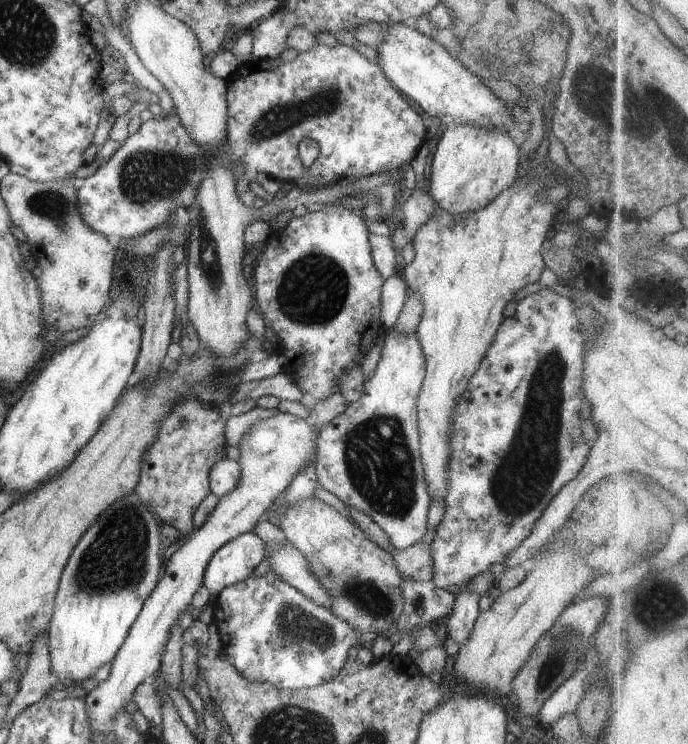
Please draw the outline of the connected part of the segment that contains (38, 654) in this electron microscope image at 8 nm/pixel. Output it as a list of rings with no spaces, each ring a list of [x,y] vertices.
[[[38,632],[34,644],[28,654],[28,668],[19,680],[19,690],[14,700],[7,708],[2,720],[2,727],[8,726],[27,706],[48,697],[55,683],[51,671],[51,656],[49,653],[49,635]]]

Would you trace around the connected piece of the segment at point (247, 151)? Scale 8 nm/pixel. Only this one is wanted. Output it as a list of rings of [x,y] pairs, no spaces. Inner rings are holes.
[[[318,43],[314,44],[307,52],[298,53],[292,62],[286,62],[286,60],[278,56],[267,63],[255,61],[244,65],[240,64],[237,72],[227,80],[226,88],[228,88],[228,90],[226,90],[228,122],[226,122],[226,148],[224,148],[224,152],[226,152],[226,162],[228,162],[228,166],[234,168],[237,163],[242,163],[246,171],[251,171],[254,174],[266,174],[266,176],[274,180],[279,180],[281,183],[301,183],[302,178],[308,174],[320,178],[324,177],[326,180],[332,182],[337,176],[354,176],[354,178],[358,178],[377,173],[386,173],[396,168],[403,169],[403,167],[406,166],[407,163],[410,163],[411,159],[416,156],[416,153],[423,143],[426,142],[425,137],[429,125],[427,117],[386,78],[380,65],[371,62],[351,46],[340,46],[340,44],[336,44],[336,46],[325,46]],[[304,138],[316,140],[319,145],[318,157],[309,167],[304,166],[298,154],[298,144],[300,144]]]

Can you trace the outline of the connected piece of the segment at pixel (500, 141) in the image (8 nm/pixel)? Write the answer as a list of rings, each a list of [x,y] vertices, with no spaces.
[[[457,124],[447,126],[443,129],[441,137],[434,143],[434,157],[430,164],[430,190],[429,195],[438,208],[453,215],[467,215],[470,212],[478,212],[484,206],[490,204],[500,192],[504,192],[508,186],[512,186],[518,178],[518,170],[521,168],[520,154],[521,147],[519,141],[509,132],[504,132],[500,128],[482,128],[482,126],[472,126],[472,124]]]

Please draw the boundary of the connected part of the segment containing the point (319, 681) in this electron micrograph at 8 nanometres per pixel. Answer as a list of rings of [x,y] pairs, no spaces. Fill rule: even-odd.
[[[270,570],[261,576],[251,576],[238,584],[224,588],[212,607],[211,622],[219,632],[221,650],[226,652],[226,660],[250,682],[272,684],[274,688],[298,690],[299,688],[316,688],[332,678],[344,668],[351,648],[362,648],[363,644],[372,644],[377,634],[357,632],[332,614],[332,610],[316,604],[304,594],[292,588],[286,580],[280,580]]]

